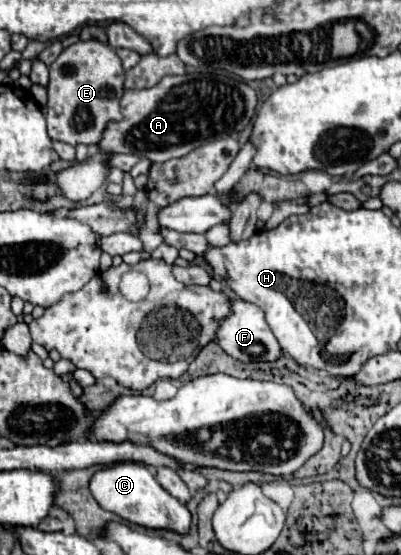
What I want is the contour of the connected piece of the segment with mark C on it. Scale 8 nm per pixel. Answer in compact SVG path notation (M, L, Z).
M118 463L94 473L90 491L102 509L116 513L130 523L146 529L168 529L180 535L190 531L192 515L186 505L172 497L142 463Z

